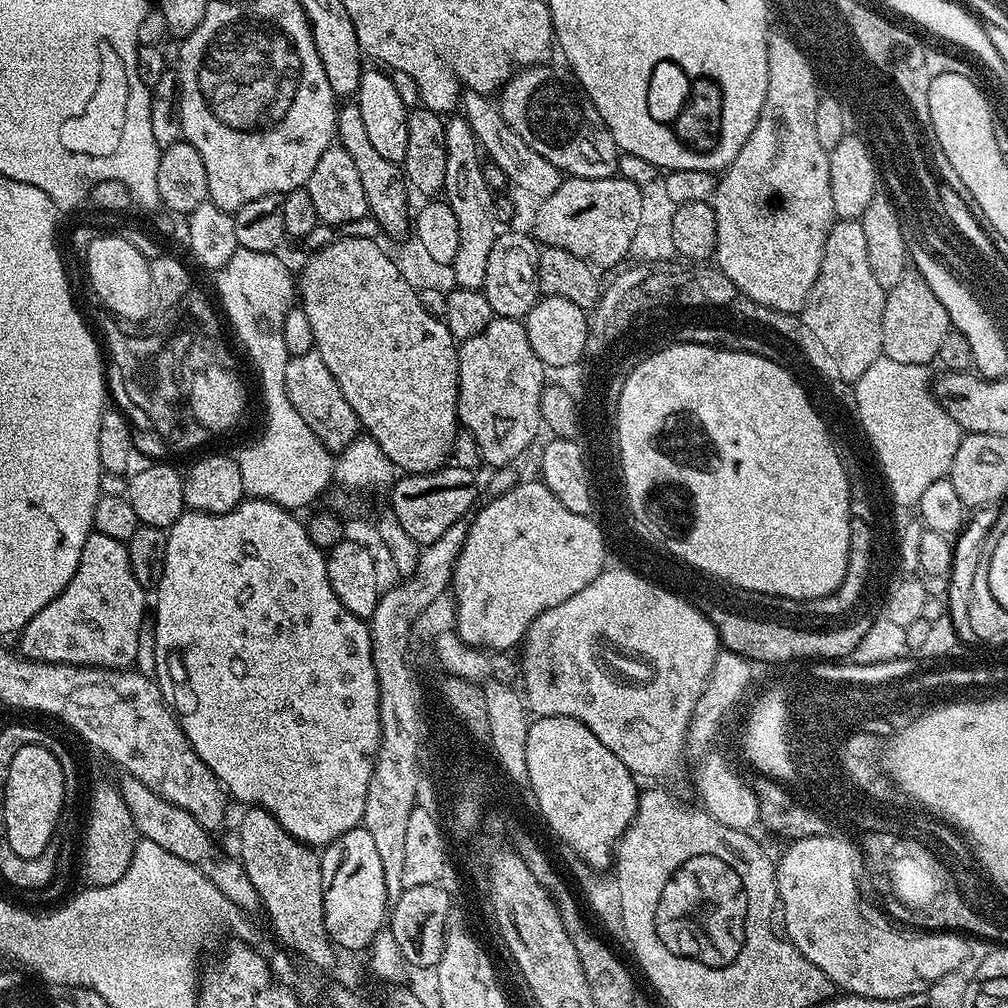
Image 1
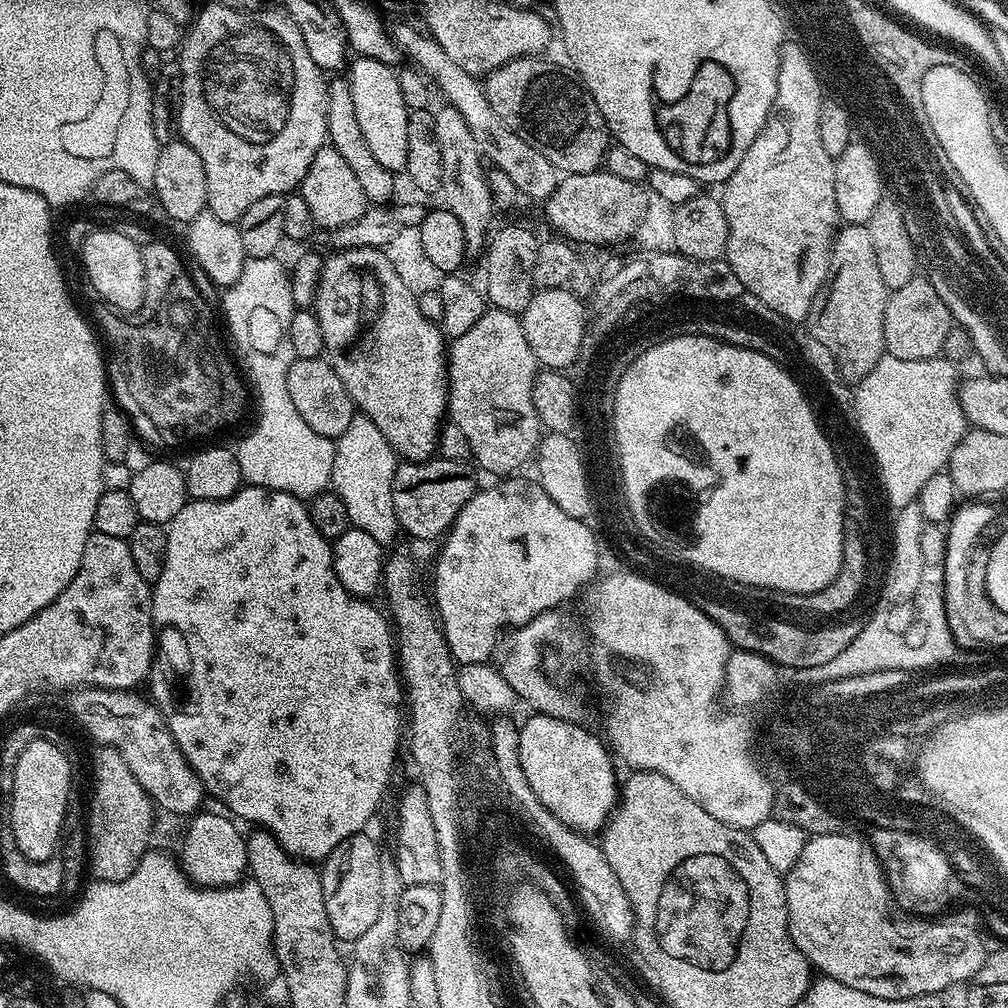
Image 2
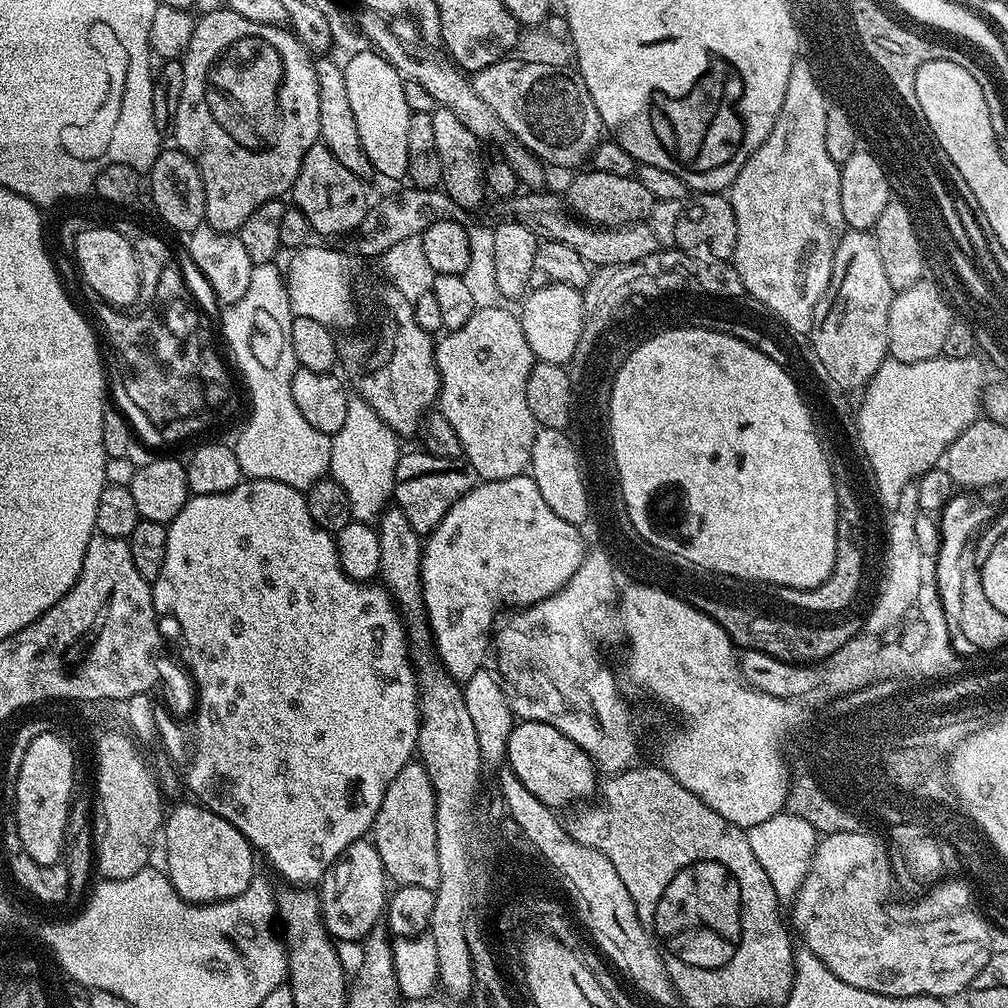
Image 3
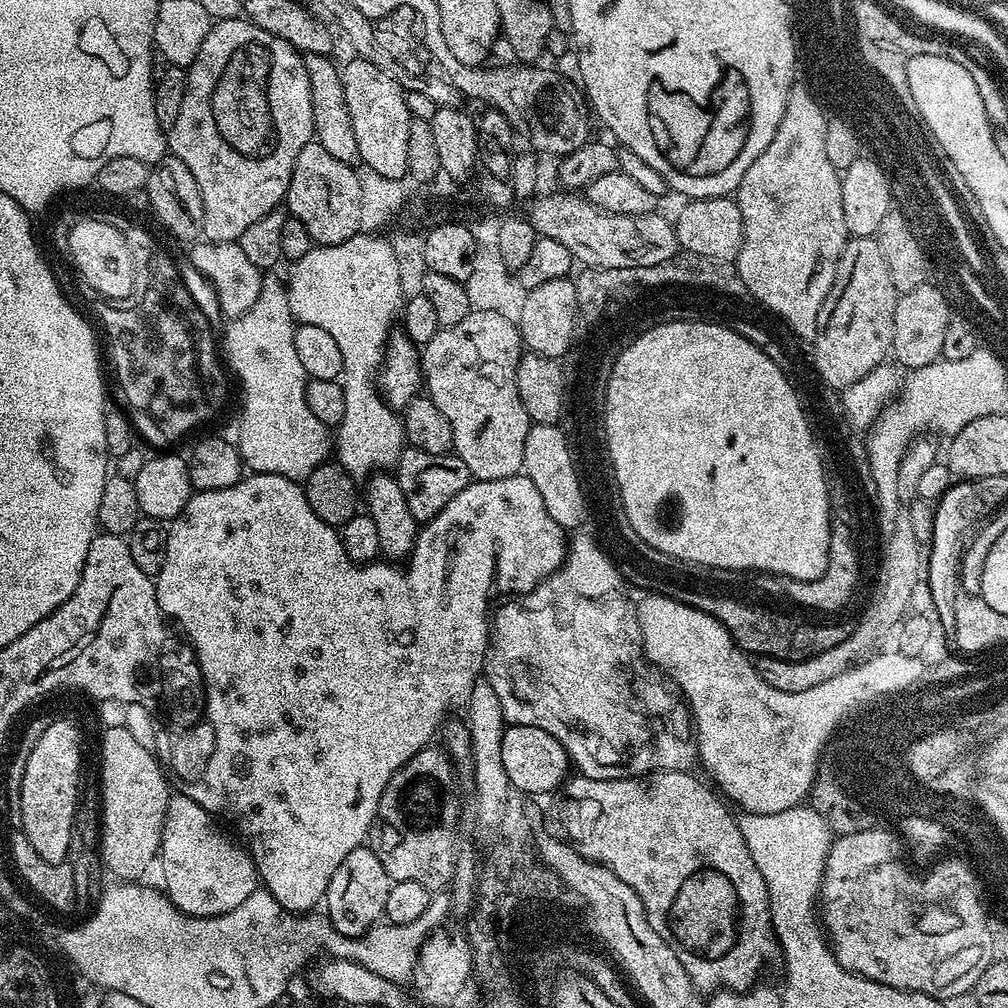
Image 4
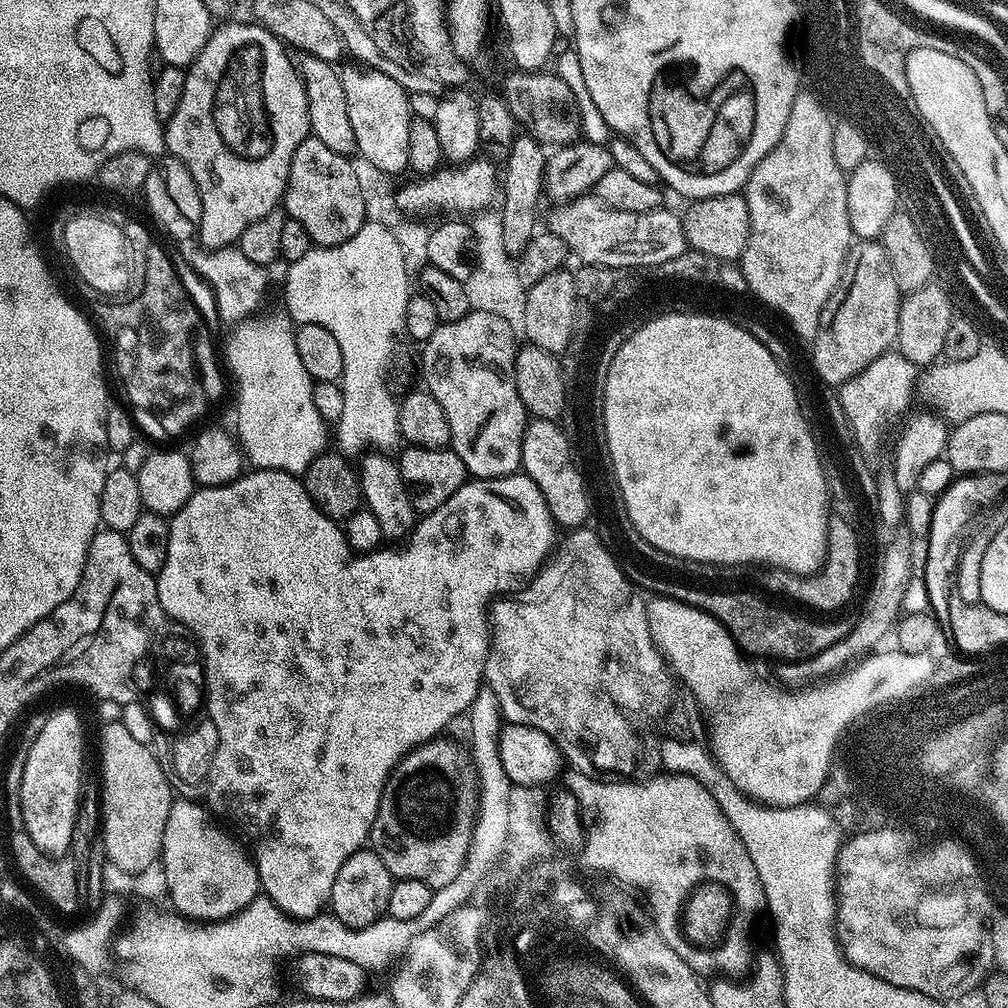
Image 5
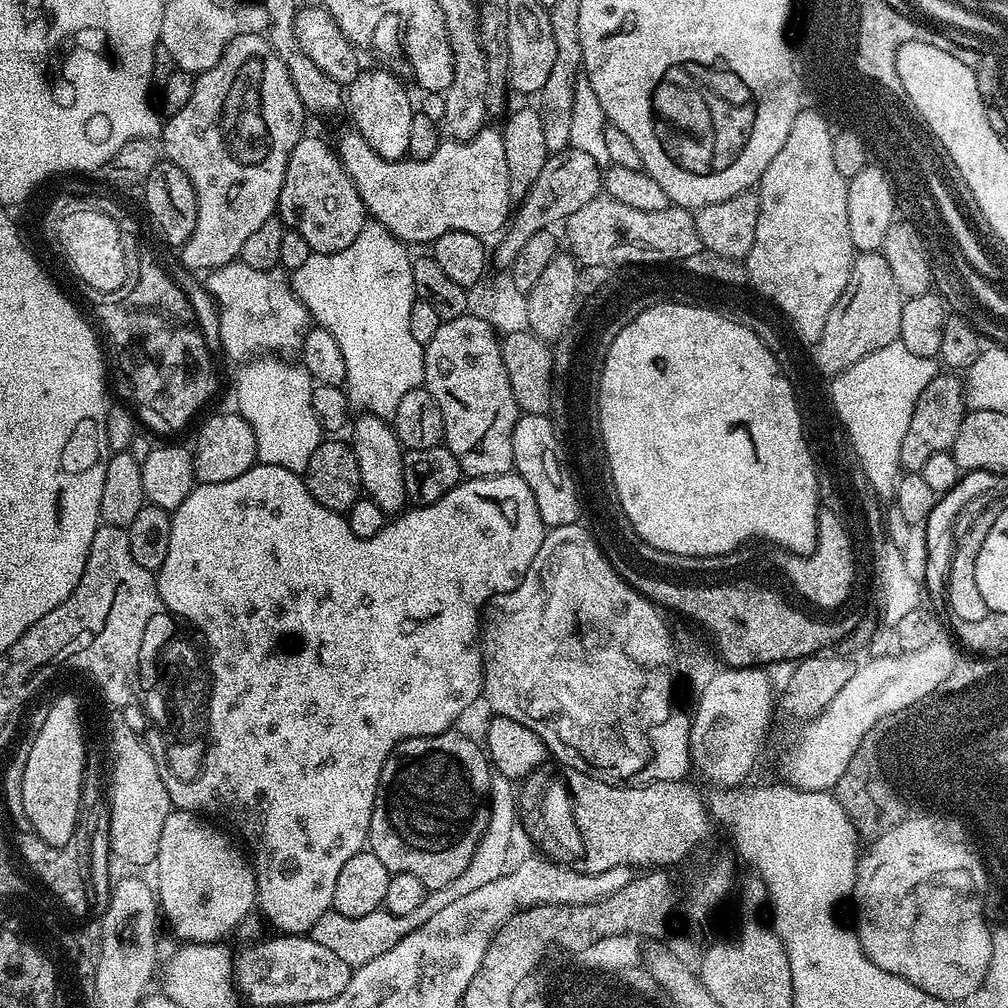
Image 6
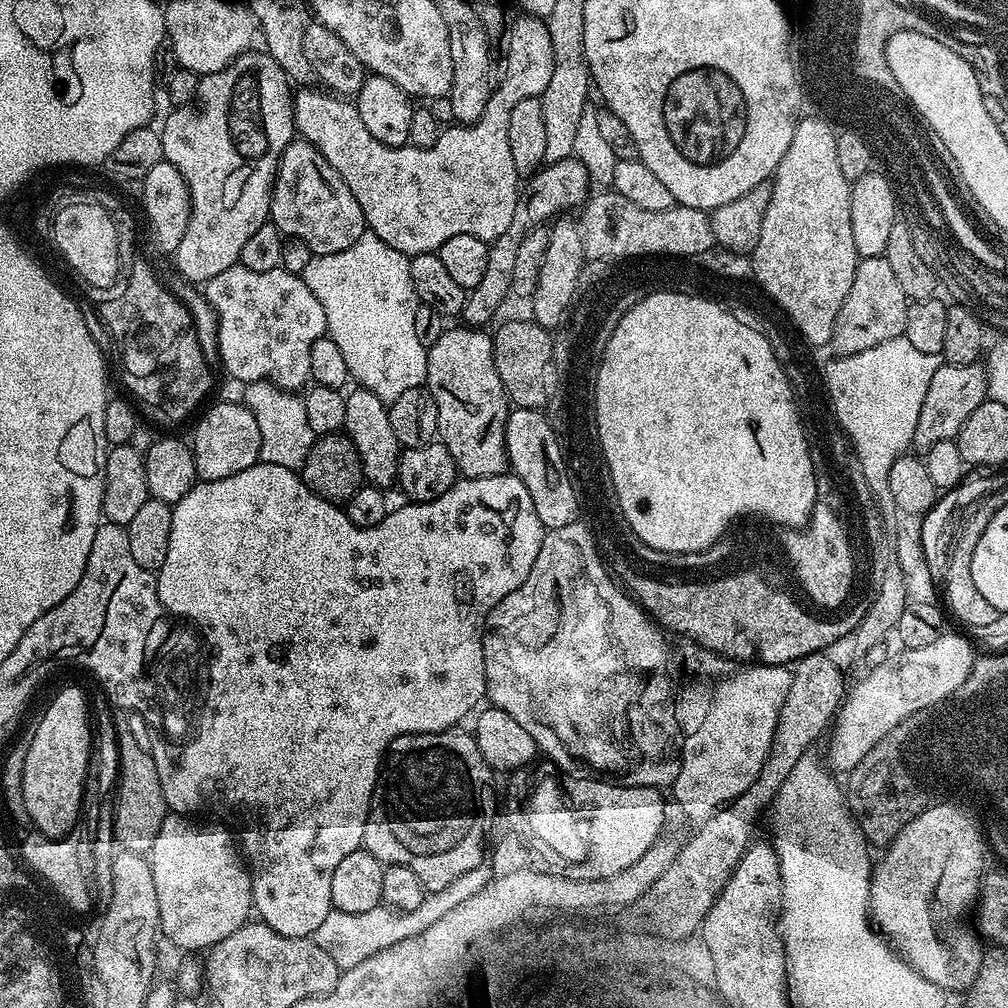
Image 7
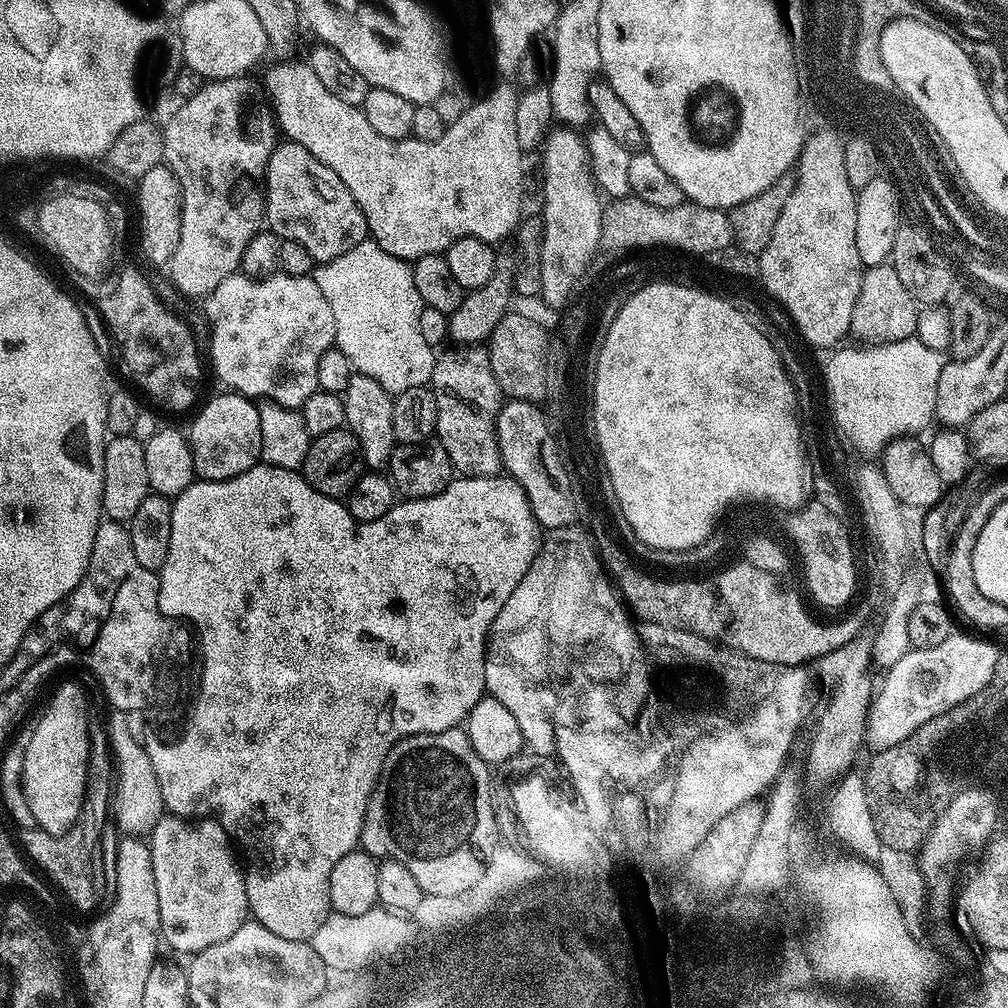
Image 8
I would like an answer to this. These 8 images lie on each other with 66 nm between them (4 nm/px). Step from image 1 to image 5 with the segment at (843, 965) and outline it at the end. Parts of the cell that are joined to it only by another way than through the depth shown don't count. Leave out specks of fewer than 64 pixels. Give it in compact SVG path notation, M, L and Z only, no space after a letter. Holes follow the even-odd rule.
M897 832L872 833L871 836L859 839L847 837L841 843L840 857L837 860L836 935L840 938L844 956L855 968L861 968L882 978L882 982L890 982L890 986L914 990L918 994L926 994L930 998L942 1001L955 1000L960 995L969 995L972 992L971 988L976 988L983 982L984 975L991 970L996 960L989 951L990 943L988 935L984 935L984 924L980 924L980 912L984 912L984 893L986 893L980 892L980 882L985 877L982 875L981 865L973 849L967 843L964 844L955 839L951 843L932 844L928 845L928 848L919 848L914 847L913 842Z

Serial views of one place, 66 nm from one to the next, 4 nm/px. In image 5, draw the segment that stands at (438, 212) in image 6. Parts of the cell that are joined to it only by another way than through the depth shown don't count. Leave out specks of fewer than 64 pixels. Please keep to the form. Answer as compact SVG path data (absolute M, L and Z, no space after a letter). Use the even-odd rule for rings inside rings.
M473 158L455 166L441 166L435 172L416 178L413 184L395 193L399 211L405 217L432 216L435 212L445 212L443 215L448 218L468 218L491 209L492 199L498 196L498 168L491 159L480 159Z

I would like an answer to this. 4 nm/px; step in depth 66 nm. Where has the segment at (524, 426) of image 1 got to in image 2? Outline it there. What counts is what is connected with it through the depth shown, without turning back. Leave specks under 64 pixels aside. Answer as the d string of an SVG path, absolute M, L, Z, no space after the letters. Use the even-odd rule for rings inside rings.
M500 308L485 310L482 318L462 334L462 338L451 341L446 352L448 365L448 411L451 423L456 424L466 434L466 442L470 442L472 460L481 464L496 478L504 478L515 468L531 461L540 446L542 429L540 419L534 410L534 382L538 375L536 356L530 350L530 342L526 342L526 334L520 325L520 316L514 312L503 312Z

